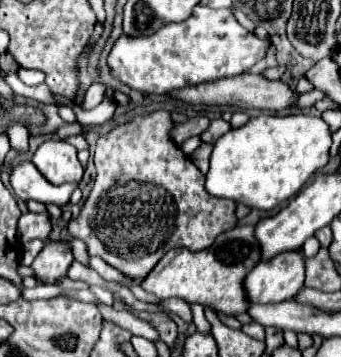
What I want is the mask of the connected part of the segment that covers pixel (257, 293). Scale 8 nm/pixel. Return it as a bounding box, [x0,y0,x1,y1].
[245,251,303,303]

